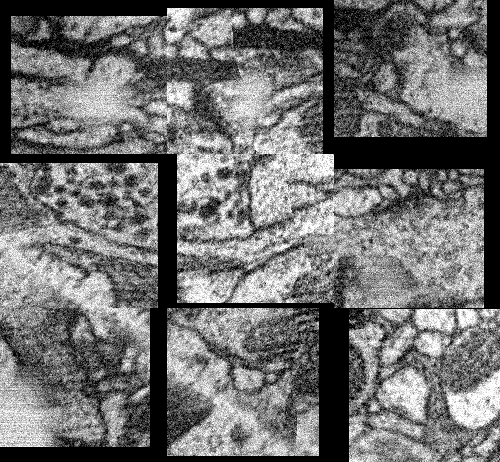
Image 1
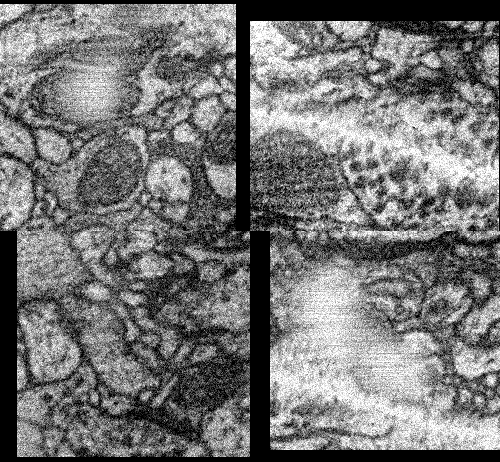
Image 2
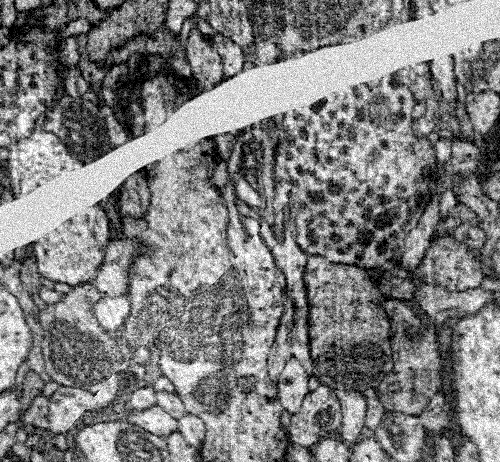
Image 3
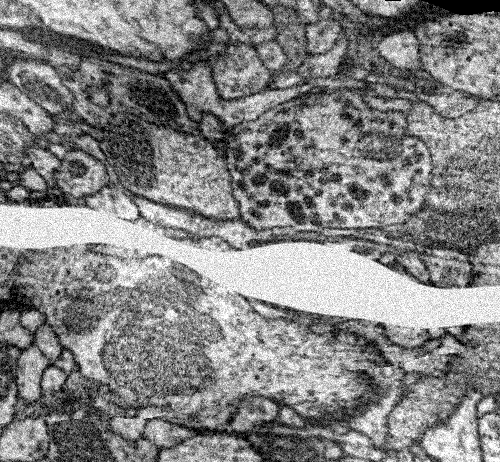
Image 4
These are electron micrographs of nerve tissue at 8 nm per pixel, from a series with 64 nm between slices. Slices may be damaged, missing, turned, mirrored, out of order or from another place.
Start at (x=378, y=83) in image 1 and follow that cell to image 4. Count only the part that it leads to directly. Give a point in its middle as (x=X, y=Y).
(x=37, y=80)

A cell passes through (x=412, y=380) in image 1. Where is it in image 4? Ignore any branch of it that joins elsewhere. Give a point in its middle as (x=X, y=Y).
(x=25, y=441)

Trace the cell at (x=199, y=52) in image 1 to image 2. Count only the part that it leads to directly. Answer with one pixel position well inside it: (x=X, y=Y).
(x=475, y=27)

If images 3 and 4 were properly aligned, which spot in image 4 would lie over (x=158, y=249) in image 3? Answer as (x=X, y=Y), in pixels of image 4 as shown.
(x=235, y=379)

